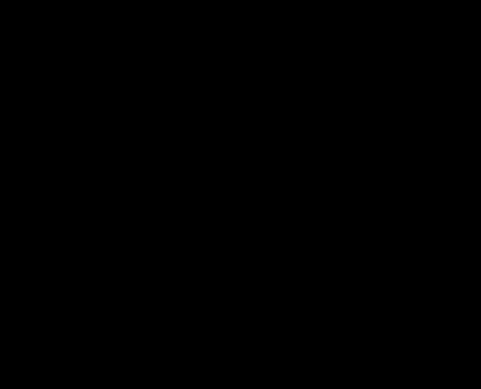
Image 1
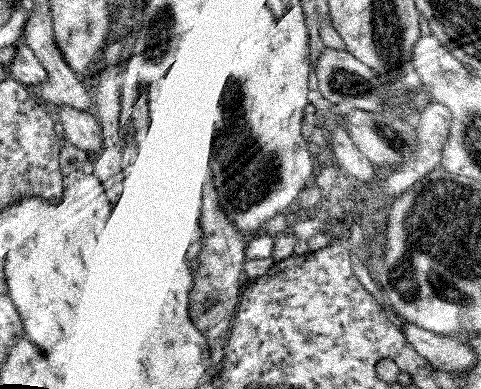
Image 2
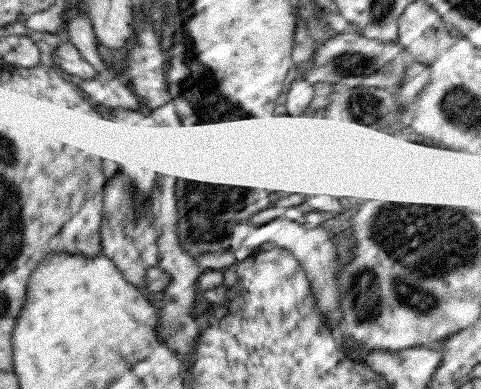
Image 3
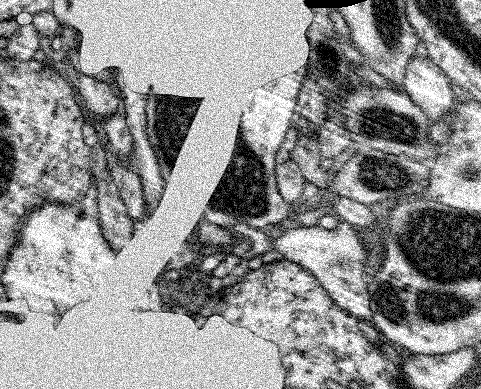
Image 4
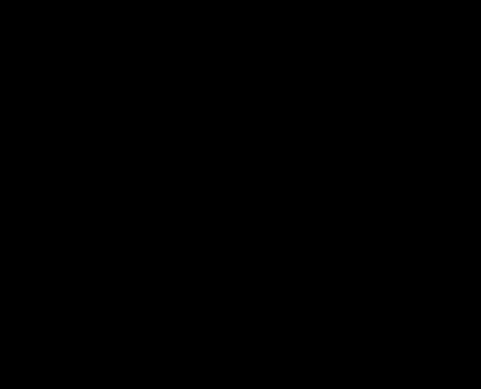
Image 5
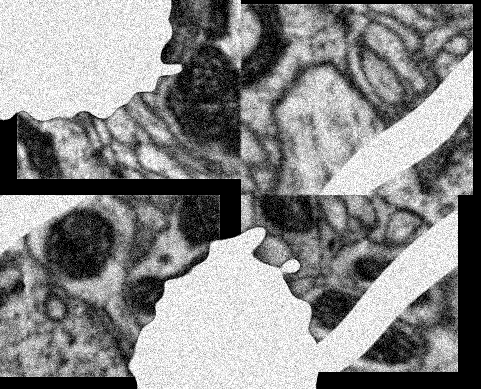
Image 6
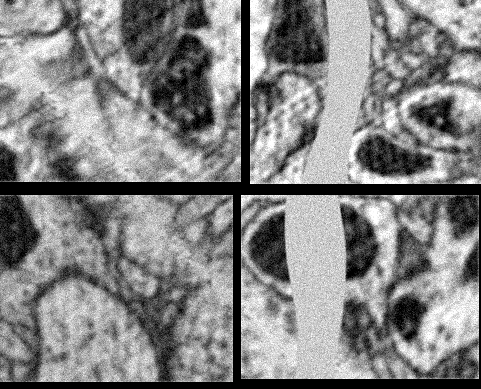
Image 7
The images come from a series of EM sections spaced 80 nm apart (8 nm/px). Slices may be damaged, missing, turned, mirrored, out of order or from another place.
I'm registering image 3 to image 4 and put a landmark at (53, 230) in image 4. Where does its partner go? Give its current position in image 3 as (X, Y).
(78, 289)

